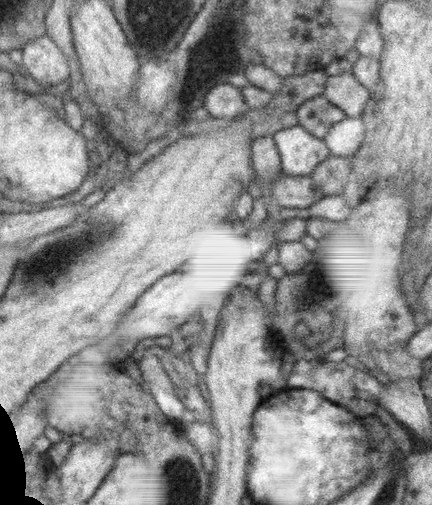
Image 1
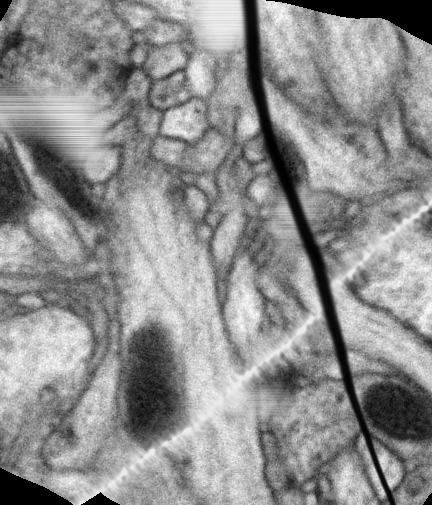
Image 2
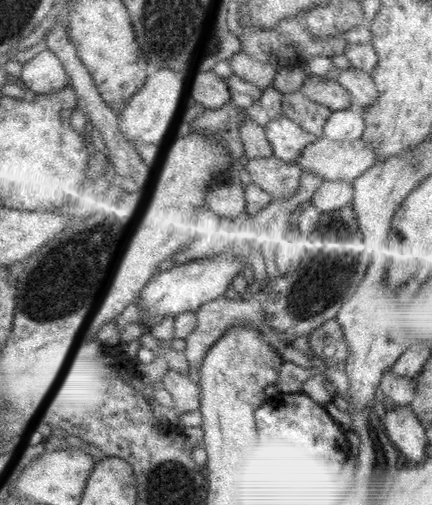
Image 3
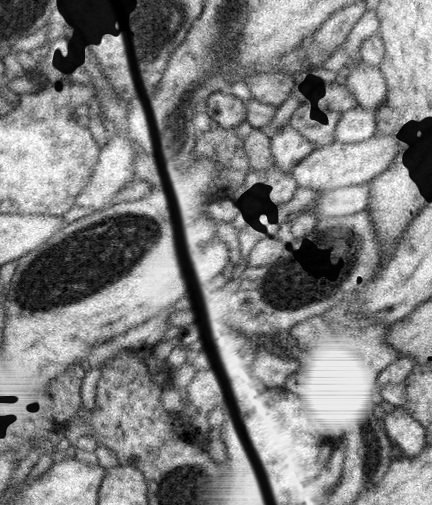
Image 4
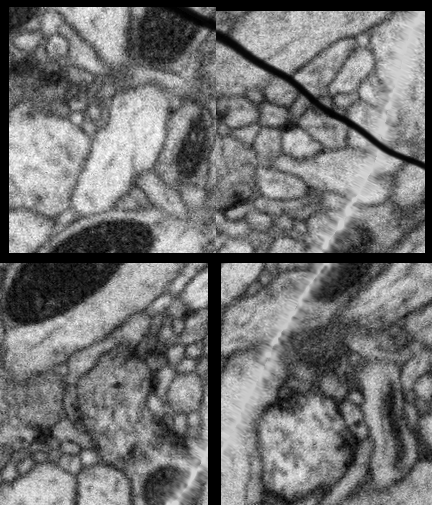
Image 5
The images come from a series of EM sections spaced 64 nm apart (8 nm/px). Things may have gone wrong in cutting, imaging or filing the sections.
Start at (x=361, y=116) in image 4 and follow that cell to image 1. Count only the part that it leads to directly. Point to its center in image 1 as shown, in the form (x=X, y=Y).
(x=346, y=137)

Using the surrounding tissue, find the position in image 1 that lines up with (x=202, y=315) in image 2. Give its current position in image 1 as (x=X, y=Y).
(x=156, y=257)

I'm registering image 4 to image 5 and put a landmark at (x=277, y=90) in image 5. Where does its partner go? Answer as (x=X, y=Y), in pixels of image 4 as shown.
(x=269, y=89)

